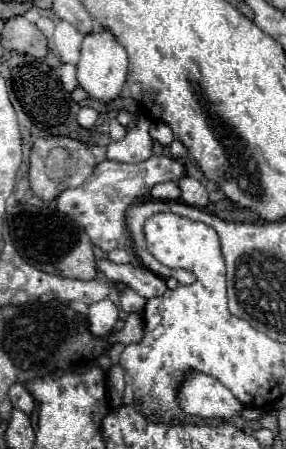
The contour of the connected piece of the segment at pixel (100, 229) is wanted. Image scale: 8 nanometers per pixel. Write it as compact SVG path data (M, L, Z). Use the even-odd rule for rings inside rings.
M150 156L148 160L138 164L104 160L94 168L92 176L82 186L64 190L56 202L62 214L70 216L72 220L76 220L80 226L86 228L92 244L110 252L114 248L124 248L128 244L126 222L124 222L126 208L144 194L148 194L152 186L168 180L180 180L184 176L186 176L186 166L170 156Z

